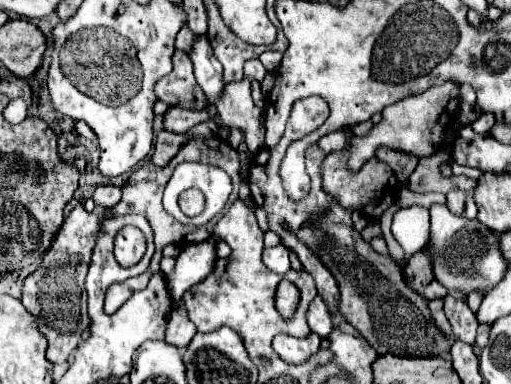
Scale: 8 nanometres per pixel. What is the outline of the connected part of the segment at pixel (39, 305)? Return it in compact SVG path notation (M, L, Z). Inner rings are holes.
M75 206L59 228L51 248L45 252L41 266L25 278L21 302L29 312L33 312L33 316L37 316L39 330L49 338L47 358L53 364L65 362L81 344L81 332L89 328L87 294L81 290L81 286L77 286L77 282L85 278L93 242L97 238L97 230L101 230L101 218L105 218L103 212L85 212L83 206Z

